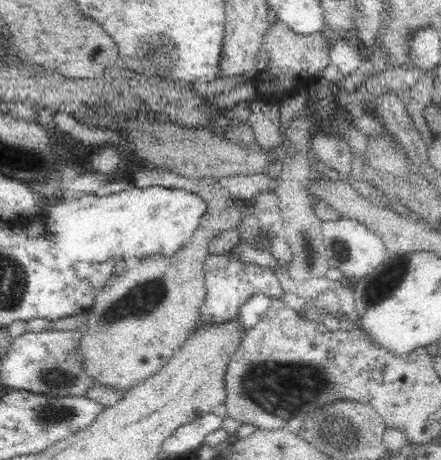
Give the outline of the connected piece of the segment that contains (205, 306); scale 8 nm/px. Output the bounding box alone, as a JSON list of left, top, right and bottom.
[187,253,282,337]

